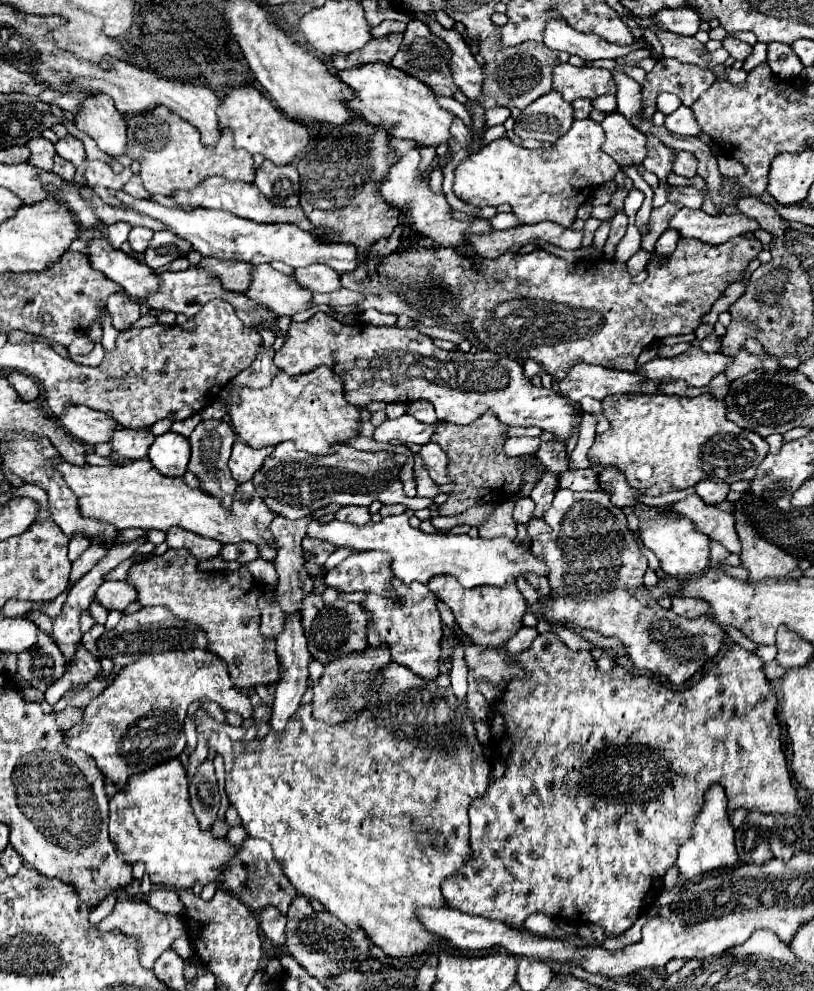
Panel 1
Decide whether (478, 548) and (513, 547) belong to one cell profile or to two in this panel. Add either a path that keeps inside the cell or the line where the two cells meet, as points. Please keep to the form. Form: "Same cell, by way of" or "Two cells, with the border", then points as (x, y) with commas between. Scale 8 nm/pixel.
Same cell, by way of (495, 546)

